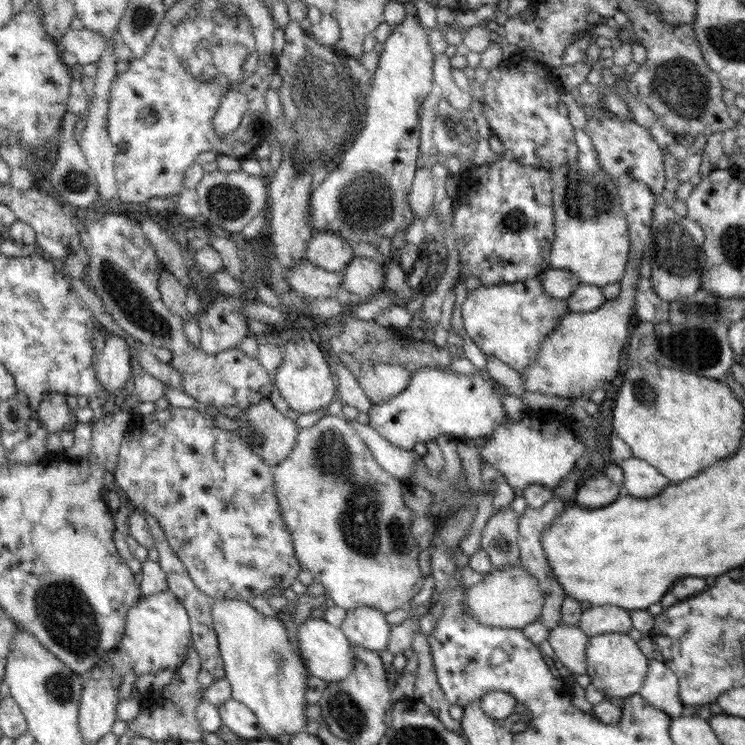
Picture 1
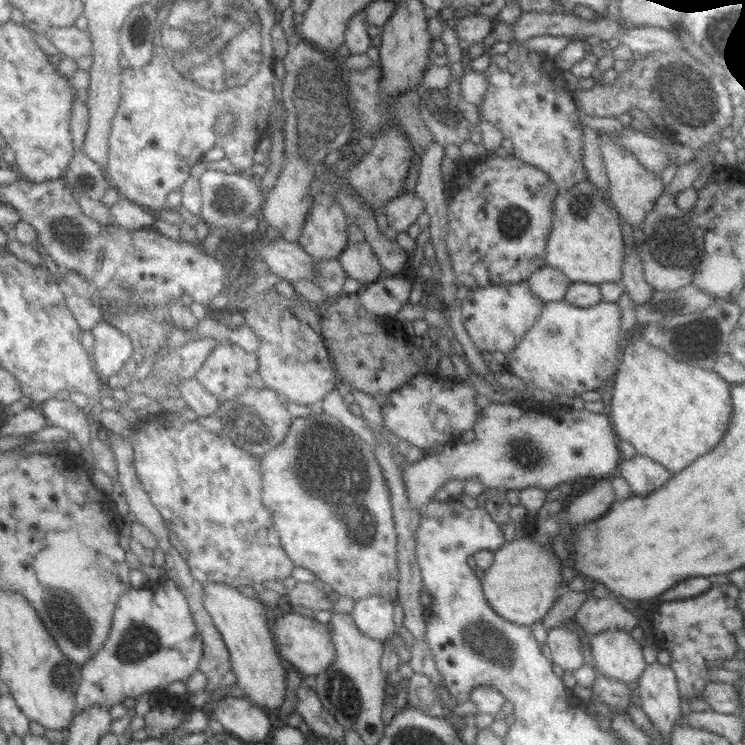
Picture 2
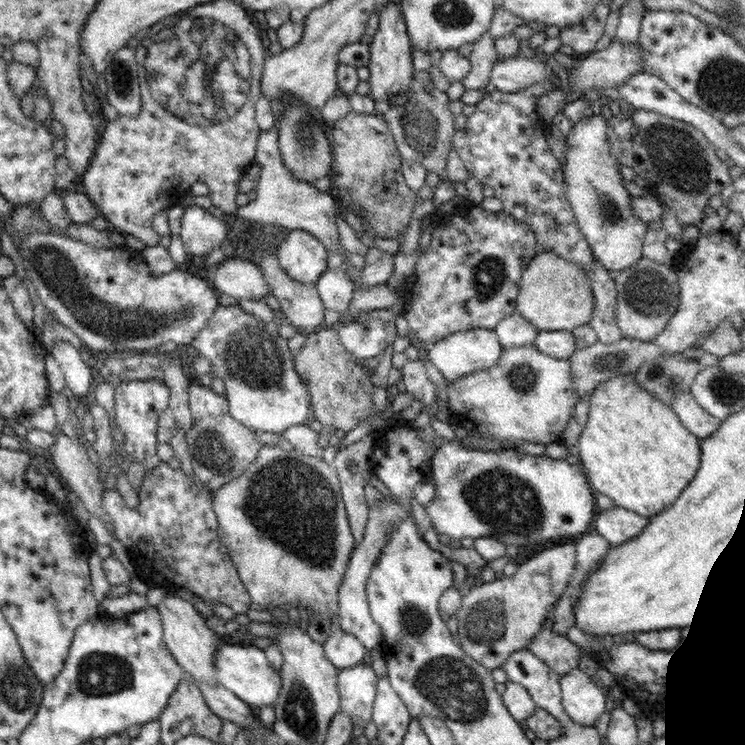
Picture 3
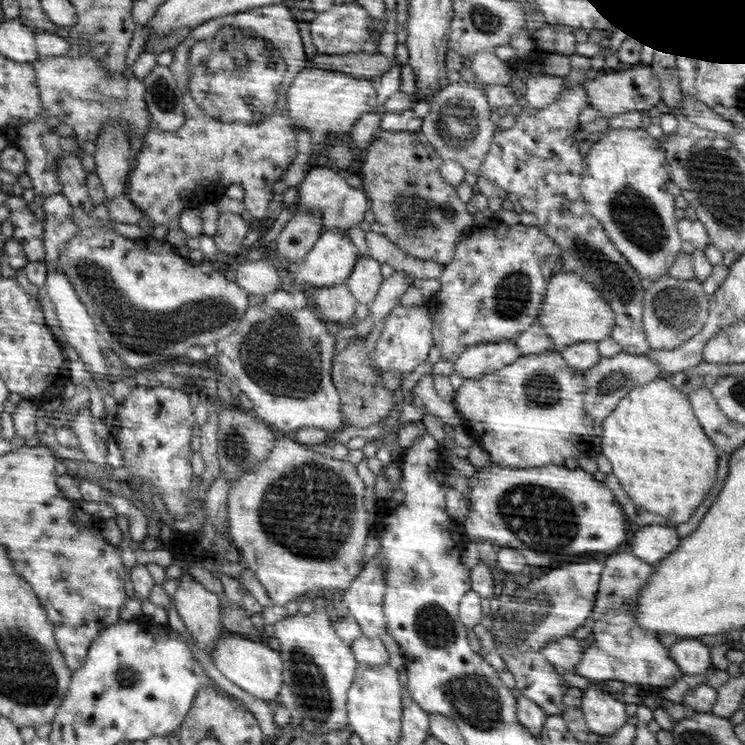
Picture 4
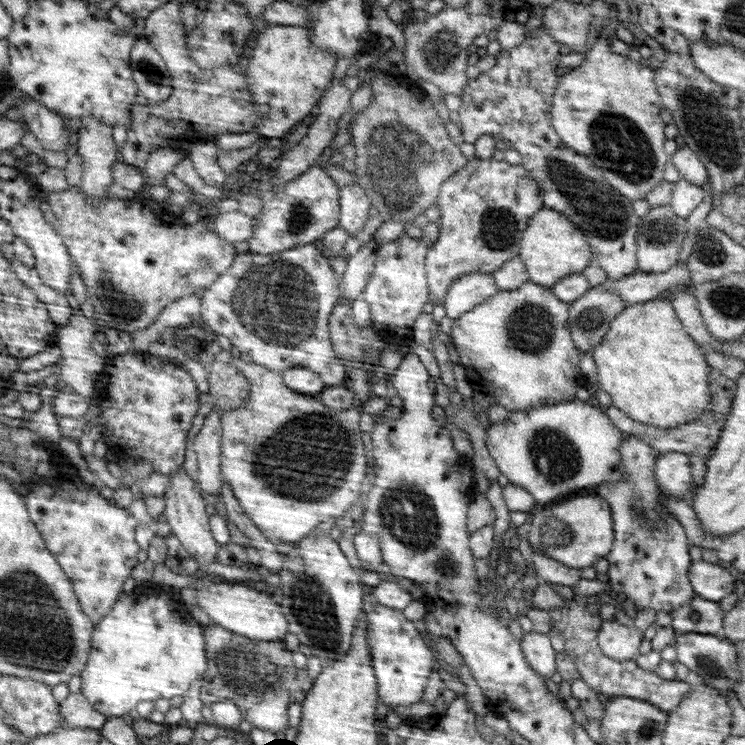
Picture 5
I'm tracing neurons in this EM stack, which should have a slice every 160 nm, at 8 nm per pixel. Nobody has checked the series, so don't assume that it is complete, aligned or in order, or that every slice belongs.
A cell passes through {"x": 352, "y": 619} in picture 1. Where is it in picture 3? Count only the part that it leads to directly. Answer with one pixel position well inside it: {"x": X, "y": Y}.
{"x": 342, "y": 650}

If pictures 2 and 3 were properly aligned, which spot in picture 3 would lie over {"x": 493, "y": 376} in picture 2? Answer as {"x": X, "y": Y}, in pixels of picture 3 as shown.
{"x": 466, "y": 423}

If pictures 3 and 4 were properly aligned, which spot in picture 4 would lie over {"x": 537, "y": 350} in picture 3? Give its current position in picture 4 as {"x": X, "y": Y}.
{"x": 566, "y": 365}

